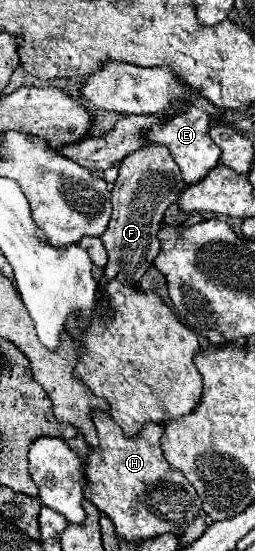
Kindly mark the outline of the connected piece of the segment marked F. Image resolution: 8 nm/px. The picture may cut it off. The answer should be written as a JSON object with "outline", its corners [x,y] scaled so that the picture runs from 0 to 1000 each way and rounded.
{"outline":[[[635,263],[557,267],[533,278],[486,285],[463,307],[463,325],[439,343],[439,394],[416,419],[392,426],[416,456],[424,477],[392,495],[384,521],[400,532],[400,579],[439,579],[447,561],[424,554],[424,535],[408,517],[431,510],[471,510],[478,517],[541,517],[557,499],[604,477],[604,466],[627,456],[620,412],[635,405],[643,383],[690,365],[698,350],[722,343],[722,328],[698,299],[682,296],[659,270]]]}

